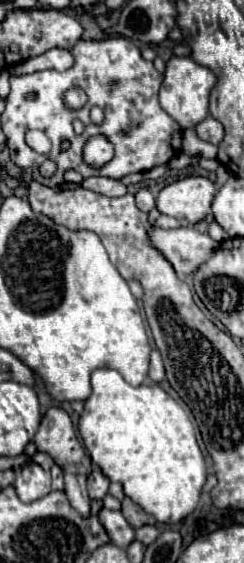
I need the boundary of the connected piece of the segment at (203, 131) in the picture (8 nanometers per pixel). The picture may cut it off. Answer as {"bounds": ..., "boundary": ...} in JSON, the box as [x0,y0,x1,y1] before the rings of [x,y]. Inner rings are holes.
{"bounds":[196,116,224,144],"boundary":[[[210,116],[196,126],[196,132],[198,132],[198,136],[200,136],[202,140],[212,142],[212,144],[220,144],[222,138],[224,138],[224,128],[222,128],[222,124],[220,124],[216,118],[210,118]]]}

